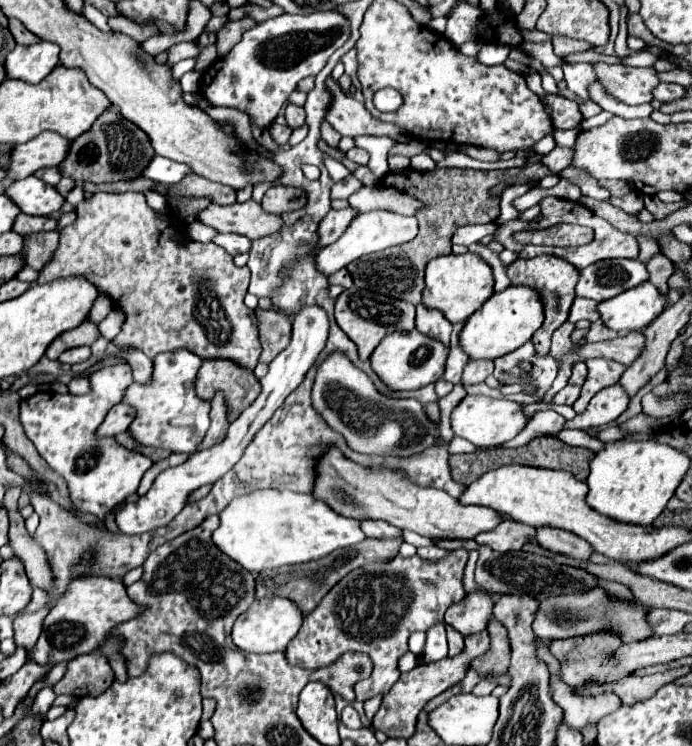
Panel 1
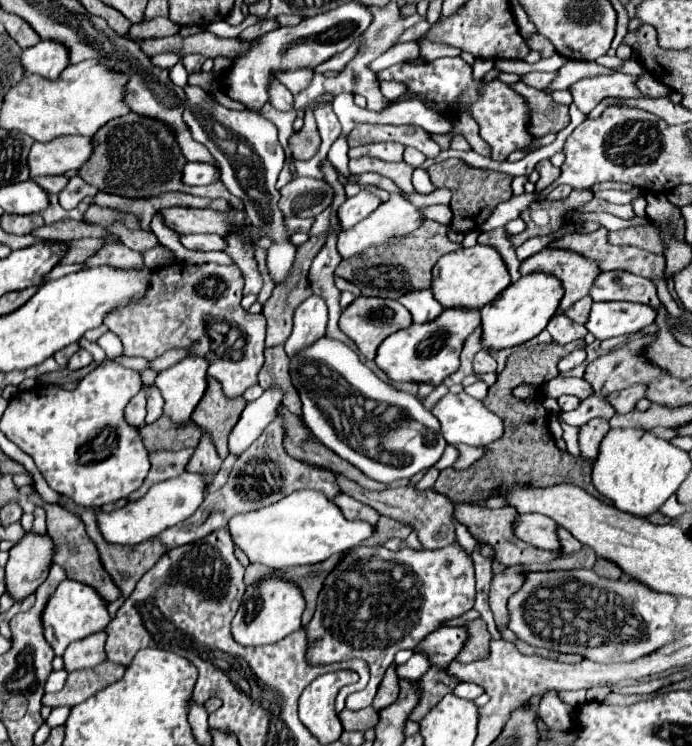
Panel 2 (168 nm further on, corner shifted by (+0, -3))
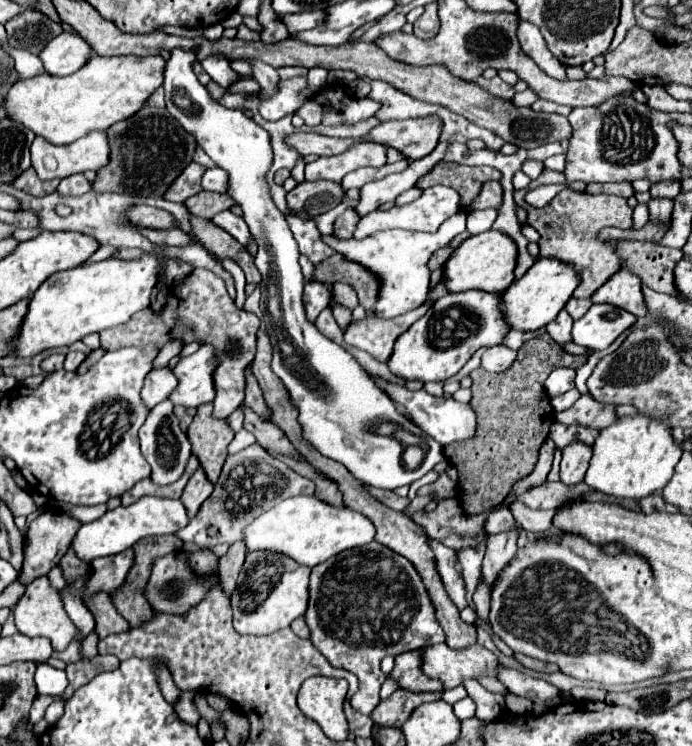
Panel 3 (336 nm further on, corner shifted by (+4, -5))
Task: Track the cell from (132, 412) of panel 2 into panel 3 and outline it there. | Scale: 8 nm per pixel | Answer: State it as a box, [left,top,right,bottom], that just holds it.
[141,368,177,408]

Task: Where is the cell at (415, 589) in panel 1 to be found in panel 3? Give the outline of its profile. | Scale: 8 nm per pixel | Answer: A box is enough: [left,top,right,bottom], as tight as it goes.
[305,542,445,714]

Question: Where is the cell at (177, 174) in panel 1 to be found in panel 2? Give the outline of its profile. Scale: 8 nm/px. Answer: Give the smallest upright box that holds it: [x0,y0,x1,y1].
[183,162,219,186]

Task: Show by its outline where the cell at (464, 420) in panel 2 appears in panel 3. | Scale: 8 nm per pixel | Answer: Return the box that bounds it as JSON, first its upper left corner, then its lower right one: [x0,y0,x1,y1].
[375,380,477,446]

